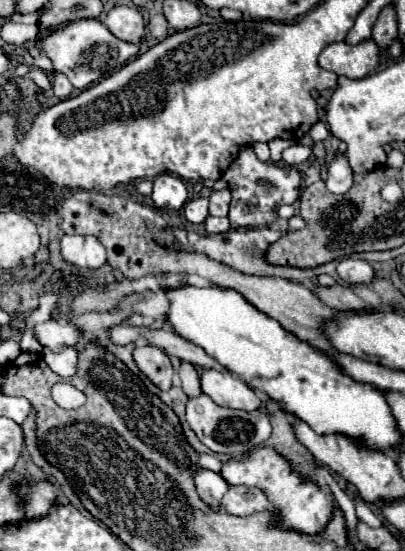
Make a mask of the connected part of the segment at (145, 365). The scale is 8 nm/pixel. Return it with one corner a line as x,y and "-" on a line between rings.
138,345
134,349
134,361
138,365
138,369
162,391
168,391
172,387
172,377
174,377
174,369
170,363
170,357
158,349
158,347
150,347
150,345

